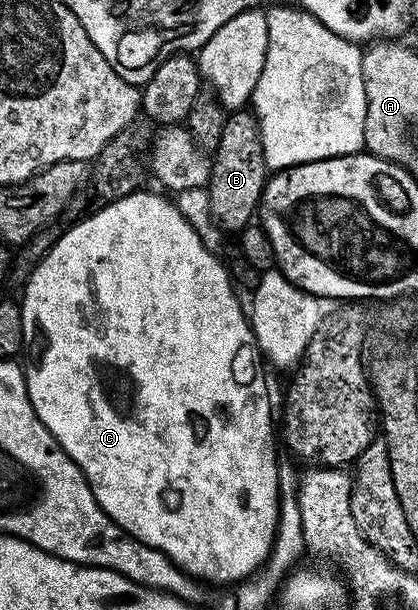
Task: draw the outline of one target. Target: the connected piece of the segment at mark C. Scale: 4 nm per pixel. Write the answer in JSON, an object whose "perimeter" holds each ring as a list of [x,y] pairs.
{"perimeter":[[[131,192],[126,198],[118,198],[115,202],[107,202],[95,212],[91,218],[86,218],[83,222],[78,222],[70,231],[59,233],[57,242],[50,247],[50,251],[40,259],[38,265],[33,267],[29,278],[25,279],[26,295],[20,298],[22,308],[22,321],[27,324],[38,322],[38,334],[42,337],[42,347],[38,350],[38,359],[34,362],[31,370],[25,371],[26,387],[32,408],[36,416],[52,432],[54,439],[64,448],[64,452],[82,470],[82,475],[88,480],[100,508],[114,521],[124,532],[128,532],[136,540],[140,540],[146,546],[151,546],[160,551],[166,558],[189,574],[191,578],[197,578],[203,583],[219,582],[220,585],[229,587],[231,584],[246,581],[259,566],[265,563],[270,556],[270,551],[274,545],[274,533],[278,530],[278,499],[280,491],[278,480],[280,477],[280,461],[278,454],[274,451],[274,430],[276,434],[276,422],[270,419],[270,394],[266,391],[266,378],[262,375],[263,359],[260,357],[258,344],[255,342],[253,328],[248,321],[247,311],[238,303],[238,298],[234,295],[234,290],[230,287],[230,274],[222,267],[222,262],[202,243],[200,235],[194,231],[194,226],[169,202],[166,198],[161,198],[158,194],[146,194],[147,192]]]}

